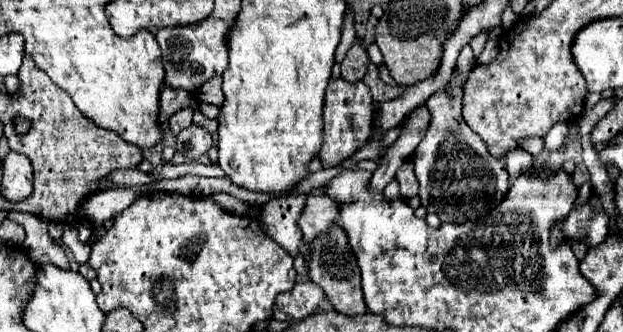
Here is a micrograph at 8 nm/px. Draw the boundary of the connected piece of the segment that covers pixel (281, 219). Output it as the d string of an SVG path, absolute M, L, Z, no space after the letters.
M287 195L263 205L261 223L265 233L285 247L291 257L299 255L299 245L303 243L303 233L299 233L299 213L303 211L305 201L307 195Z

